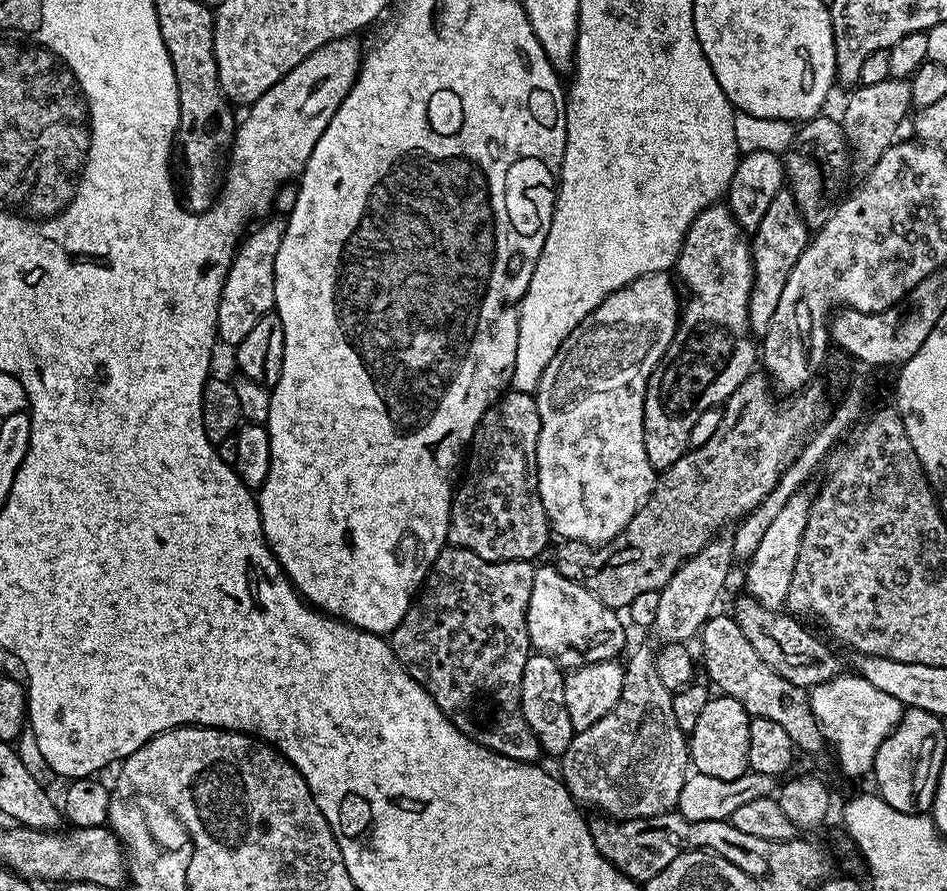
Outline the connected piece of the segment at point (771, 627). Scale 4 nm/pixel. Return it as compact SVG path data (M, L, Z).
M741 594L730 609L730 614L738 622L743 636L757 651L758 656L788 682L806 690L832 680L841 673L839 658L818 637L806 630L791 613L762 606L753 596Z

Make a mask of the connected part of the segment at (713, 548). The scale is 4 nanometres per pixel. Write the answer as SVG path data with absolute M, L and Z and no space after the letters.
M717 534L698 554L678 566L678 570L659 591L658 618L654 618L650 629L664 644L688 642L704 627L704 621L713 615L716 599L728 580L734 565L734 542L728 534Z

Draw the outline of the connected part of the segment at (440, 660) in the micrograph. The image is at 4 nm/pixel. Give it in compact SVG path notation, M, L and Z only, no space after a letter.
M445 546L432 564L406 618L390 633L390 643L400 665L434 698L434 702L474 742L523 764L541 759L540 743L520 709L522 670L530 655L526 614L536 568L530 560L494 562L478 558L465 548Z

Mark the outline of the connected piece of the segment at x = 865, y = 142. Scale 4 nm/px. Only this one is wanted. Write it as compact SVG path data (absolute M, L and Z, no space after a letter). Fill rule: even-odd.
M889 78L873 84L860 84L849 92L852 93L848 96L848 105L844 108L844 116L842 115L844 137L848 140L851 167L855 171L857 168L860 174L867 174L878 162L878 158L882 158L887 148L897 143L896 131L903 124L905 127L909 119L908 108L910 109L909 101L912 98L912 81L911 79Z

